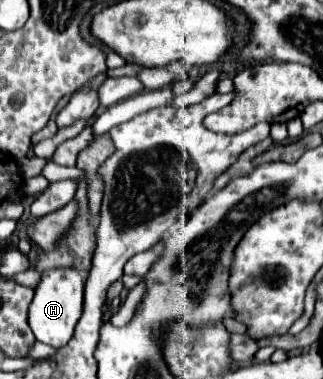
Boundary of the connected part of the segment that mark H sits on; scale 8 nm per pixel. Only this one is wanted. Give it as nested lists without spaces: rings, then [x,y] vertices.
[[[58,268],[58,270],[44,272],[28,310],[28,324],[36,340],[50,344],[54,348],[66,346],[74,334],[76,322],[82,316],[82,302],[84,302],[84,278],[80,276],[78,270]]]

